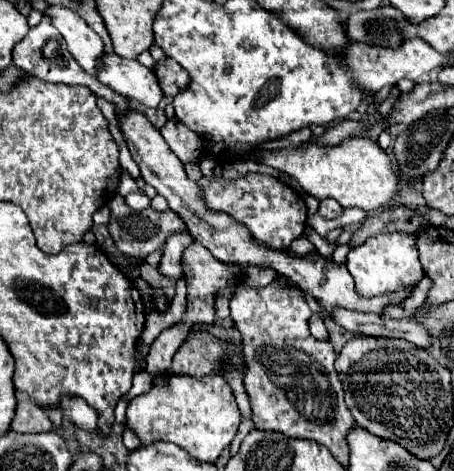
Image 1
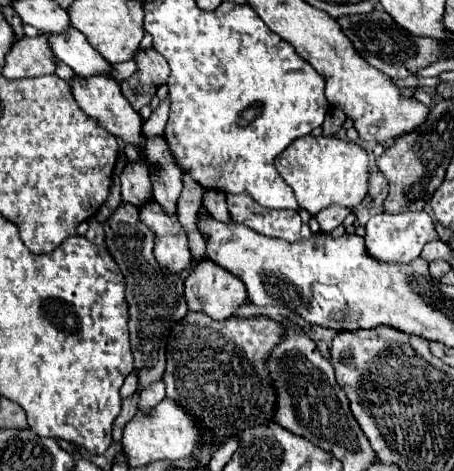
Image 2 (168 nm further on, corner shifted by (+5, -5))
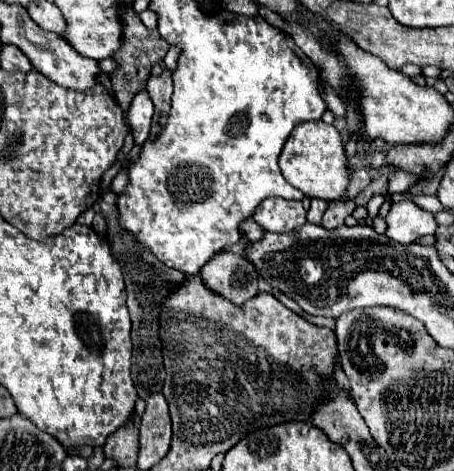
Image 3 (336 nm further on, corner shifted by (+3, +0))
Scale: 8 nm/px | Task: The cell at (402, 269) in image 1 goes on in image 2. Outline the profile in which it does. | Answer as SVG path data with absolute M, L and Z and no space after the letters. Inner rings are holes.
M421 210L421 212L401 212L401 214L377 214L367 222L365 232L365 246L367 252L381 262L411 262L415 260L423 246L431 240L437 240L437 230L433 218Z

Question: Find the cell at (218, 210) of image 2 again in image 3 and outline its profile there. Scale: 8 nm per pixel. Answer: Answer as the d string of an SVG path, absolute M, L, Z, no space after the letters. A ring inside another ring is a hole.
M250 217L246 220L244 220L240 226L239 226L240 232L247 236L247 239L250 240L250 242L260 241L263 238L264 231L253 221L253 219Z

